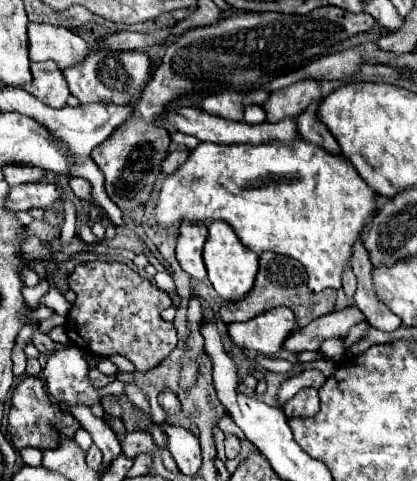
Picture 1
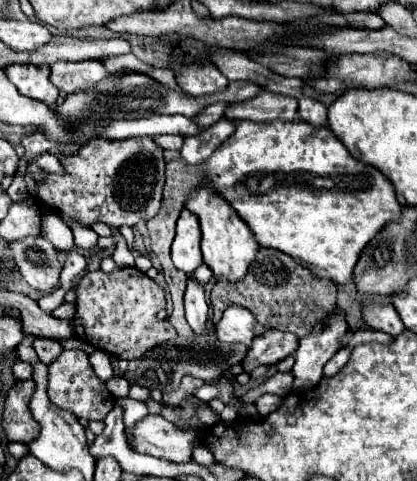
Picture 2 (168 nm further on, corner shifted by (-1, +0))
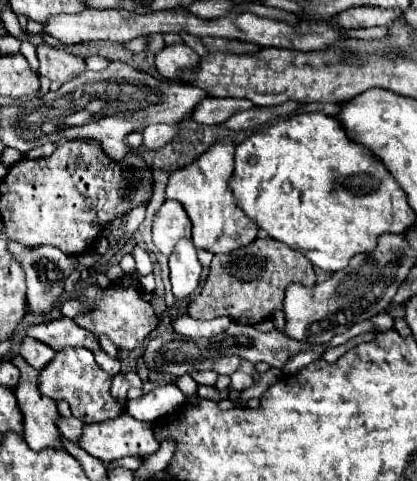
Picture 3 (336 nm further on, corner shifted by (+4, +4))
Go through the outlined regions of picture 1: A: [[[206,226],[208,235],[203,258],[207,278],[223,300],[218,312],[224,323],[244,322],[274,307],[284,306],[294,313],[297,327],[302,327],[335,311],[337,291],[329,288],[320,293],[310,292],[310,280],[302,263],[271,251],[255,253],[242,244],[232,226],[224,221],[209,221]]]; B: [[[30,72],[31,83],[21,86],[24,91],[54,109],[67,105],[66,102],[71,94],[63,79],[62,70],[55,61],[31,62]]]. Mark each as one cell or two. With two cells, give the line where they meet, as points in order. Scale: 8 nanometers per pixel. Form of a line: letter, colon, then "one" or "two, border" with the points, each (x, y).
A: two, border (259, 254), (257, 270), (249, 290), (241, 298), (223, 300)
B: one

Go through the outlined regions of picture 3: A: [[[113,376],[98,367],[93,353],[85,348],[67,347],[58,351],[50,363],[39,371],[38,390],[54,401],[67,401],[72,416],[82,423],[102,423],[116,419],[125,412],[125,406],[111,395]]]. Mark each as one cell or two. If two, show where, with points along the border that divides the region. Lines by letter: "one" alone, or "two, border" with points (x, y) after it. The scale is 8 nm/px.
A: one

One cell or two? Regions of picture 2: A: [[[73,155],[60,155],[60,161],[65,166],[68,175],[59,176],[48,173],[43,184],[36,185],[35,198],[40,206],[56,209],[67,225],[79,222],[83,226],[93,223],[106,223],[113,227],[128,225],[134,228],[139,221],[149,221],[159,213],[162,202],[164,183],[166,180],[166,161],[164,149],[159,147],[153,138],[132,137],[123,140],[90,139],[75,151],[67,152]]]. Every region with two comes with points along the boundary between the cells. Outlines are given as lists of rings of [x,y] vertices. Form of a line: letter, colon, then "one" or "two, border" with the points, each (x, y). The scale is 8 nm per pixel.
A: one

